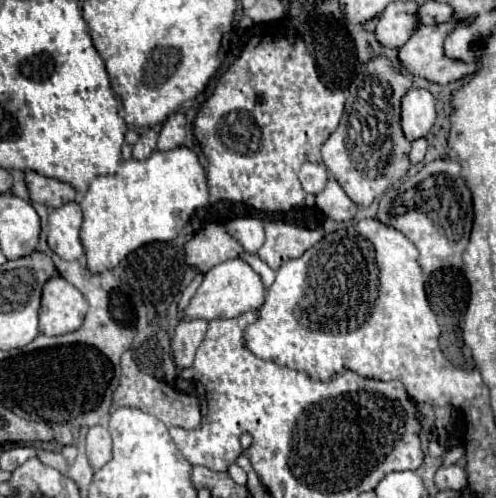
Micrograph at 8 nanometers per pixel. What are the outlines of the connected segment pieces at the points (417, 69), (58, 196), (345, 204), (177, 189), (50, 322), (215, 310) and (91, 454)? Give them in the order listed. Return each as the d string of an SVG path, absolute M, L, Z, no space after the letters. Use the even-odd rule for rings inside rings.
M468 17L464 21L448 21L448 23L440 23L440 25L432 25L432 27L418 25L418 29L414 31L414 35L406 41L406 45L402 45L402 49L398 53L400 61L406 65L406 69L412 75L420 75L420 77L424 77L424 79L428 79L432 83L438 83L438 85L448 85L452 81L458 81L458 79L474 75L478 71L478 63L466 63L466 61L450 59L444 53L444 41L446 41L446 37L458 25L470 25L470 23L472 23L472 17Z
M28 171L26 173L26 185L30 191L30 199L34 203L42 203L46 207L62 207L66 203L72 203L76 199L76 189L64 181L44 177L40 173Z
M330 179L326 189L316 195L316 205L334 221L350 221L356 215L356 205L350 201L336 179Z
M176 147L172 151L152 153L146 161L124 161L112 177L96 177L84 199L80 201L84 223L82 223L82 245L86 249L86 267L90 273L102 273L116 267L128 253L138 249L142 243L172 241L188 223L188 219L202 207L208 205L208 179L206 171L198 161L198 155L188 147Z
M52 277L42 291L40 331L44 335L66 335L78 331L88 311L84 295L62 277Z
M234 257L230 261L218 263L212 267L206 275L202 285L198 287L196 295L192 297L184 319L206 319L212 321L216 317L238 317L240 313L246 313L250 309L258 309L264 303L266 289L262 285L260 275L240 257Z
M90 427L86 435L86 453L90 459L90 465L100 469L112 459L112 435L106 427Z

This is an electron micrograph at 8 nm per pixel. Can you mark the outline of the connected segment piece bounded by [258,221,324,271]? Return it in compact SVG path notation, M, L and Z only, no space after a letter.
M284 221L265 222L266 243L258 251L258 257L268 263L274 271L290 259L302 257L304 251L314 247L324 233L320 229L296 227Z

